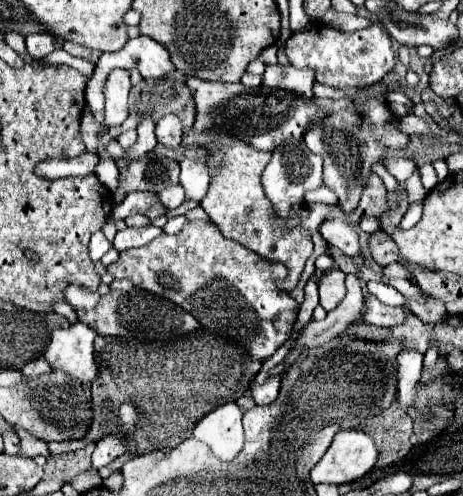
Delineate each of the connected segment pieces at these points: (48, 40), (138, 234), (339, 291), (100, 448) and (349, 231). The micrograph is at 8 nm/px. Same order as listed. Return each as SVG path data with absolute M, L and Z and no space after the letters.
M31 34L27 40L27 50L33 58L45 58L53 50L63 46L63 38L55 38L53 34Z
M147 226L147 228L125 228L123 232L115 234L113 248L117 252L123 252L123 250L129 250L129 248L145 246L145 244L149 244L155 236L159 236L162 232L163 228L155 228L155 226Z
M329 270L319 280L319 304L329 312L345 298L345 274Z
M103 434L103 438L99 438L95 442L93 466L103 468L103 466L111 464L115 458L123 456L127 450L129 448L127 448L127 442L123 438L119 438L117 434Z
M325 220L319 226L319 234L327 240L327 244L339 248L347 256L359 254L359 236L351 224L343 220Z

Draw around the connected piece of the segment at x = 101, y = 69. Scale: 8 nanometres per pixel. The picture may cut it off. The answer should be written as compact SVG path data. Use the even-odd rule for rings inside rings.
M137 36L137 38L129 40L127 46L123 46L123 50L103 52L101 58L99 58L99 62L97 62L97 66L95 66L95 74L93 74L93 78L89 80L87 90L85 90L85 98L87 98L87 104L89 104L91 110L93 110L95 120L99 120L99 116L103 116L103 104L105 104L105 100L103 100L103 84L105 84L109 72L115 70L115 68L127 68L127 70L133 70L133 68L135 68L135 70L139 70L139 74L141 74L143 78L147 78L147 80L149 80L149 78L161 78L161 76L165 76L165 74L175 72L175 66L173 66L173 62L171 62L171 58L169 58L167 48L165 48L163 44L159 44L159 42L155 42L153 38L147 38L147 36Z

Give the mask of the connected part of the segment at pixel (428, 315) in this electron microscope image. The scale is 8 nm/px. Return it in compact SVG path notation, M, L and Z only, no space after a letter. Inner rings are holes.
M427 296L427 302L407 300L405 304L411 308L411 312L413 312L415 316L419 316L419 320L423 320L423 322L429 324L429 326L437 324L437 322L445 316L445 312L447 312L447 310L445 310L445 304L443 304L441 300L431 298L431 296Z

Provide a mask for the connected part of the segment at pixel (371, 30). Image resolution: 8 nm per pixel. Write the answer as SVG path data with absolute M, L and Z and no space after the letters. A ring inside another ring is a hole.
M315 24L303 32L293 32L285 44L285 54L291 66L311 68L317 82L339 90L371 86L385 74L389 74L395 66L391 38L377 24L371 24L369 28L357 32L341 32L325 24Z

